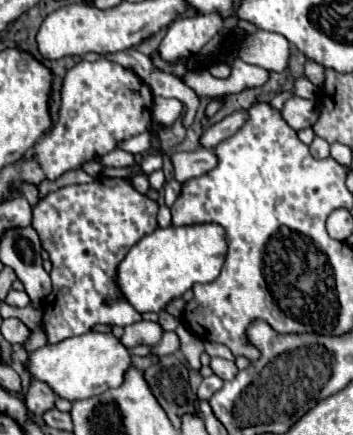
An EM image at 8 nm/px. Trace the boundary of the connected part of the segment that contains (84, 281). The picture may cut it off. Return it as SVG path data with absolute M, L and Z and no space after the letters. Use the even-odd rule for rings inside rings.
M96 176L90 184L66 186L50 192L32 210L32 228L42 240L42 248L52 260L52 294L42 302L44 330L48 342L90 332L96 324L128 326L142 316L128 306L114 284L116 266L124 254L144 236L158 228L158 204L140 194L128 178ZM110 300L110 302L106 302Z

